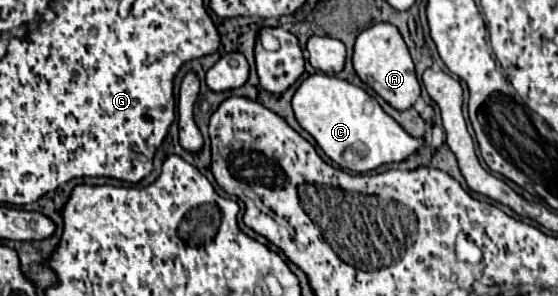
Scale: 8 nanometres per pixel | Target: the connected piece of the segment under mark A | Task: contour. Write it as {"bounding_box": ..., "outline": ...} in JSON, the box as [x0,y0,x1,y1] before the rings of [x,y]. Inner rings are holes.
{"bounding_box":[353,24,421,110],"outline":[[[375,24],[363,30],[355,40],[353,66],[363,84],[373,88],[385,102],[389,102],[397,110],[407,110],[421,96],[421,86],[415,76],[415,66],[409,56],[409,50],[399,34],[399,30],[391,24]]]}

